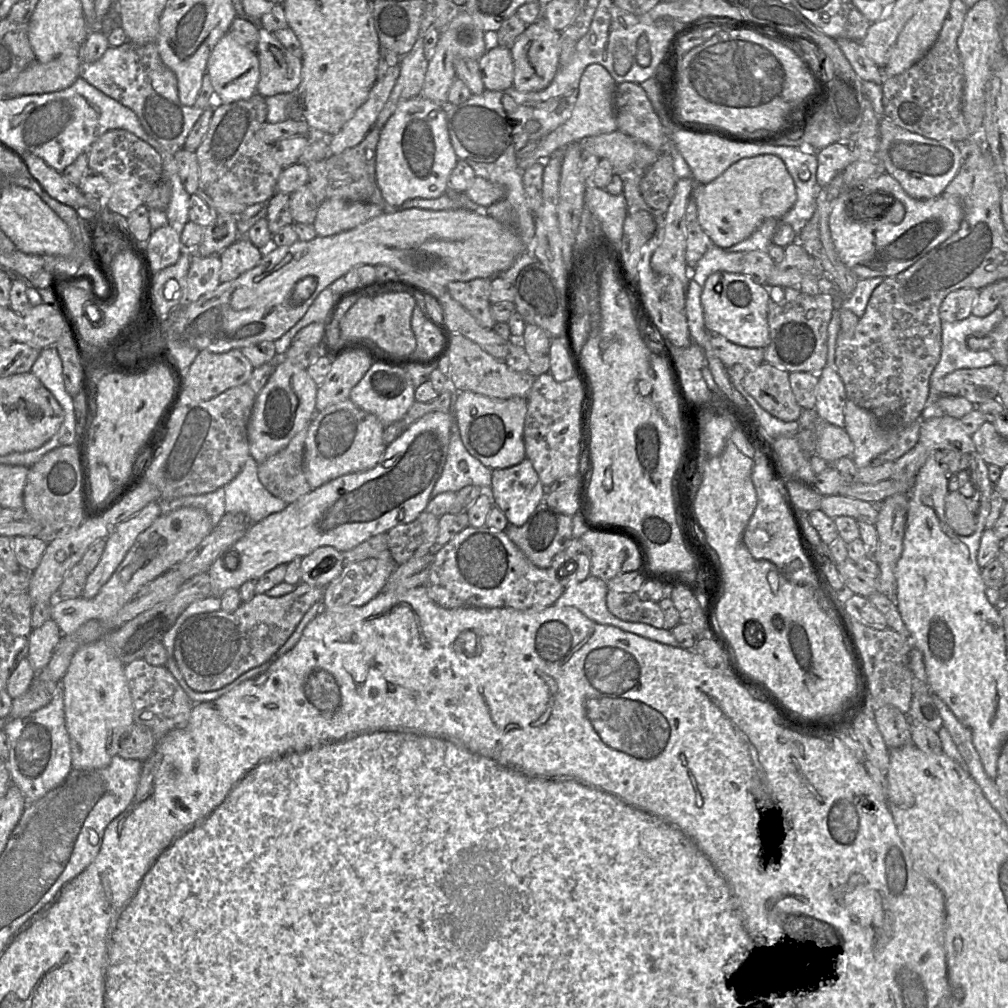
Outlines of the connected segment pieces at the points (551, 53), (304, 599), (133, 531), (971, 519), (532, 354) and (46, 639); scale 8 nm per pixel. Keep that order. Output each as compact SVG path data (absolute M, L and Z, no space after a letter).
M542 20L528 25L510 46L514 78L513 87L520 92L544 90L550 85L559 69L561 32L551 29Z
M300 582L295 590L280 597L256 594L250 601L242 603L235 611L222 609L193 615L181 625L174 643L174 658L187 685L196 692L220 689L233 682L243 673L268 661L288 640L306 612L322 601L324 588Z
M153 501L138 513L118 524L106 538L106 546L98 565L87 575L82 597L95 597L110 579L140 533L145 531L162 514L160 502Z
M958 490L949 491L945 499L946 522L958 535L961 536L970 536L976 530L978 516L970 510L968 505L969 502L972 502L972 499L967 498Z
M526 324L522 345L530 359L528 372L538 377L550 373L550 345L552 339L539 326Z
M52 619L31 631L28 659L36 673L48 665L61 637L59 627Z

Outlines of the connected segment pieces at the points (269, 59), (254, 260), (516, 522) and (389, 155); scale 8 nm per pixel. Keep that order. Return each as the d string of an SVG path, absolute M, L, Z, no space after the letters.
M260 26L256 53L260 71L257 93L265 98L294 94L302 80L302 60L285 48L273 33Z
M239 237L219 254L221 261L220 283L234 280L254 268L261 261L264 251L254 246L246 237Z
M525 458L515 466L492 470L488 493L493 506L504 513L509 525L521 527L543 503L546 487Z
M422 95L400 103L381 129L376 151L376 181L388 209L397 209L414 198L434 199L445 194L457 161L445 106Z

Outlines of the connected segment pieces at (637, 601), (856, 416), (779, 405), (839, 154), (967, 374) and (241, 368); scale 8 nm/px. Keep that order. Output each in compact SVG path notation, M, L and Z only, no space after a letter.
M608 591L606 605L620 620L664 628L664 615L658 602L641 600L637 593Z
M847 399L845 405L845 427L853 444L851 456L858 468L871 464L872 460L888 451L902 430L889 430L868 410Z
M764 362L745 375L742 386L772 416L785 422L797 421L802 408L795 399L789 374Z
M844 142L832 143L815 154L818 160L816 179L820 187L827 185L854 160L852 147Z
M999 364L982 368L961 368L943 378L942 394L961 396L974 405L998 398L1005 368Z
M241 349L224 353L201 350L183 373L183 391L188 387L197 398L210 400L230 388L247 383L253 370Z

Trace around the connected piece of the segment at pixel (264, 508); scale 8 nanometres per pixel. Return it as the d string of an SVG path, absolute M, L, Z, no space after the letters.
M250 455L239 474L224 486L226 513L243 512L252 523L280 512L288 505L263 486L258 478L258 465Z

